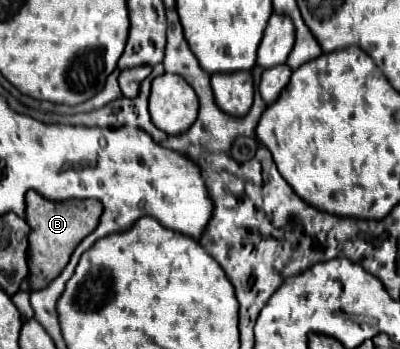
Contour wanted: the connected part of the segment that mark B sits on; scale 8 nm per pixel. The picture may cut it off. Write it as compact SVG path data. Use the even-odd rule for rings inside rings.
M36 191L26 193L26 221L32 227L30 247L28 247L28 265L30 265L30 283L32 289L48 287L58 273L68 265L76 245L90 235L102 215L104 207L98 199L68 199L68 201L48 201Z

